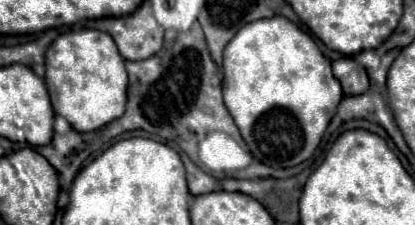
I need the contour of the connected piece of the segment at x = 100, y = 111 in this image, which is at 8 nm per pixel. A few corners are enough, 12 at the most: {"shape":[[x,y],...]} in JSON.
{"shape":[[107,33],[47,49],[51,105],[75,131],[123,115],[127,71]]}

